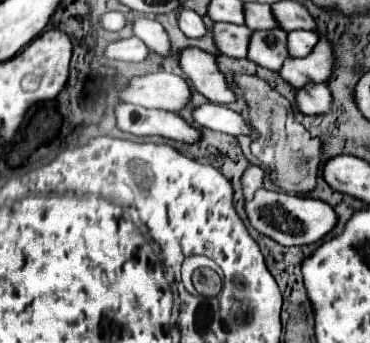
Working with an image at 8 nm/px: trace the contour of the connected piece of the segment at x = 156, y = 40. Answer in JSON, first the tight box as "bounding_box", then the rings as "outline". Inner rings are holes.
{"bounding_box":[133,19,173,57],"outline":[[[137,19],[133,23],[133,33],[135,37],[139,37],[143,43],[147,43],[147,47],[151,51],[155,51],[161,57],[169,57],[173,55],[173,47],[171,47],[171,39],[167,35],[167,31],[163,29],[161,23],[153,21],[153,19]]]}

